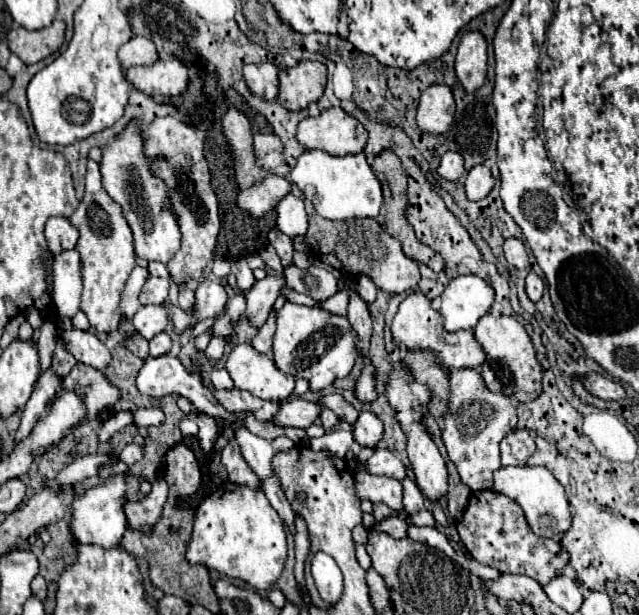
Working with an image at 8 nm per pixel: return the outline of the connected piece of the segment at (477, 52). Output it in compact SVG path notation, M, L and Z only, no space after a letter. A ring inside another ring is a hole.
M469 31L459 43L455 73L467 93L479 89L487 73L487 41L481 31Z

